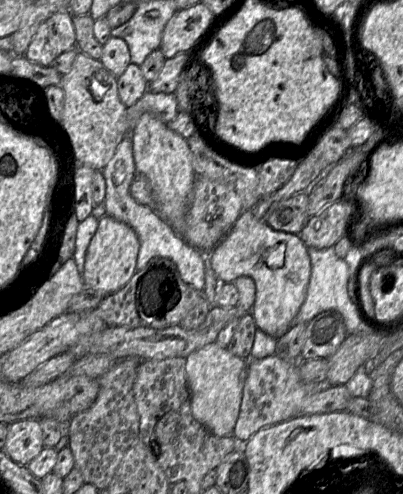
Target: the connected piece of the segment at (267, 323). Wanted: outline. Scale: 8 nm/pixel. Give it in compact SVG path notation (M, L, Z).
M244 210L228 234L206 256L222 284L233 283L241 276L254 280L256 299L251 314L257 329L275 339L287 333L305 301L311 277L308 247L299 234L276 231L255 210Z

